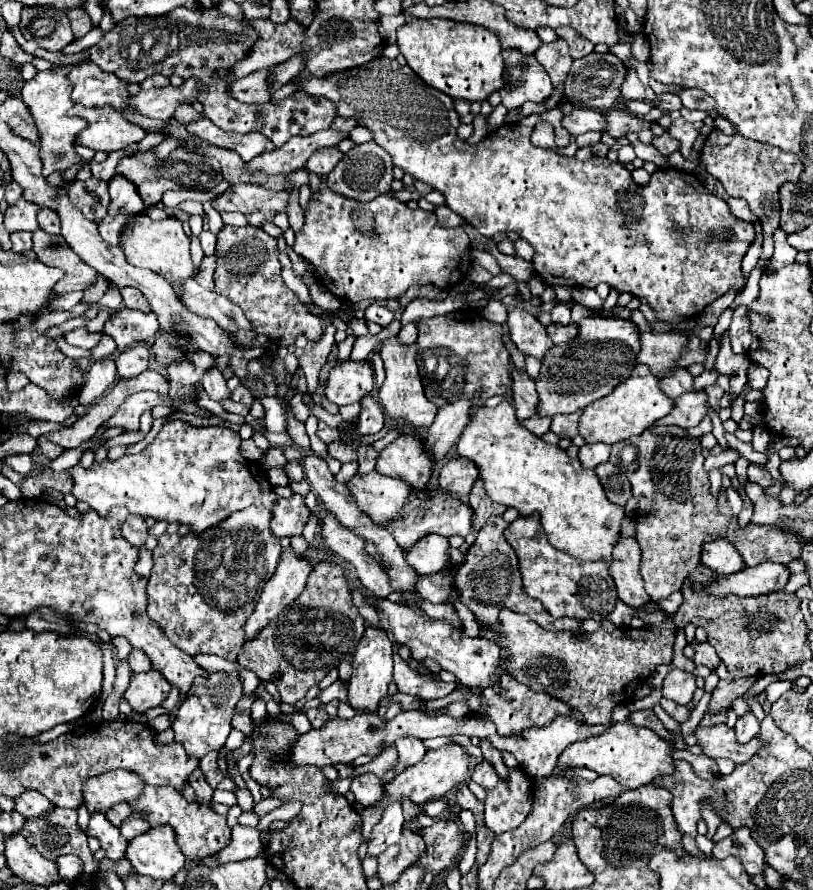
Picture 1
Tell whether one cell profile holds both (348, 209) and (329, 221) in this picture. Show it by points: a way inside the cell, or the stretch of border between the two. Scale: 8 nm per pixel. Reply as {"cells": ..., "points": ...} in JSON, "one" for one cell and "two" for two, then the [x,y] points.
{"cells":"one","points":[[342,223]]}

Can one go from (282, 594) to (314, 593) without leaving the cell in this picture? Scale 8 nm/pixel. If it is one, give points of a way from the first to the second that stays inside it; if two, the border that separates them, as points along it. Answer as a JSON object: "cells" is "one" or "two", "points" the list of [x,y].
{"cells":"two","points":[[270,619],[275,619],[279,612],[282,612],[290,603],[293,603],[293,600],[305,590],[307,578],[313,571],[314,566]]}

